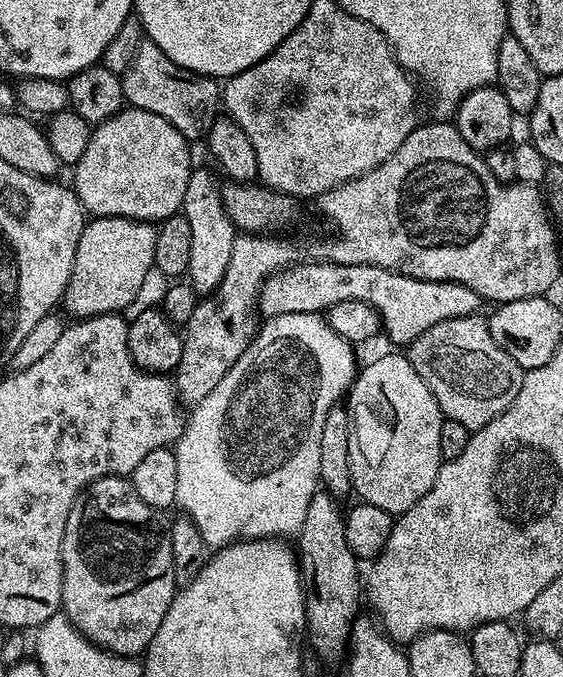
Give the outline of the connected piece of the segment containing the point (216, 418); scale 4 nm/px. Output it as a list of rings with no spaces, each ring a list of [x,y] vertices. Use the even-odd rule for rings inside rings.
[[[319,312],[310,314],[278,314],[267,317],[257,327],[256,337],[252,344],[246,346],[246,350],[234,366],[202,398],[200,404],[195,405],[187,413],[182,434],[177,438],[174,451],[178,458],[178,490],[176,491],[176,504],[181,508],[183,515],[194,522],[202,534],[202,538],[208,543],[209,549],[219,550],[230,543],[242,540],[267,540],[269,538],[295,537],[302,530],[302,522],[306,522],[306,506],[310,506],[310,498],[318,490],[320,484],[320,471],[318,470],[318,445],[322,439],[322,425],[326,423],[326,414],[335,404],[351,389],[353,380],[356,379],[358,363],[353,345],[343,340],[327,322],[327,319]]]

